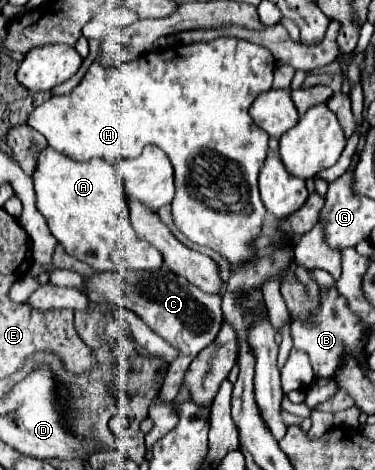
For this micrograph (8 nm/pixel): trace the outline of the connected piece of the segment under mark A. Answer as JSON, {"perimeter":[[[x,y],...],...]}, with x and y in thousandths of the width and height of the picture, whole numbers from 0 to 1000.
{"perimeter":[[[128,313],[112,321],[112,338],[101,338],[101,364],[91,368],[91,402],[101,415],[101,449],[117,457],[133,496],[171,526],[171,534],[224,560],[235,560],[256,577],[315,577],[315,572],[357,572],[357,577],[416,577],[432,568],[432,543],[389,513],[373,513],[363,491],[347,479],[347,428],[331,406],[325,372],[283,343],[197,343],[171,326],[155,326]]]}

